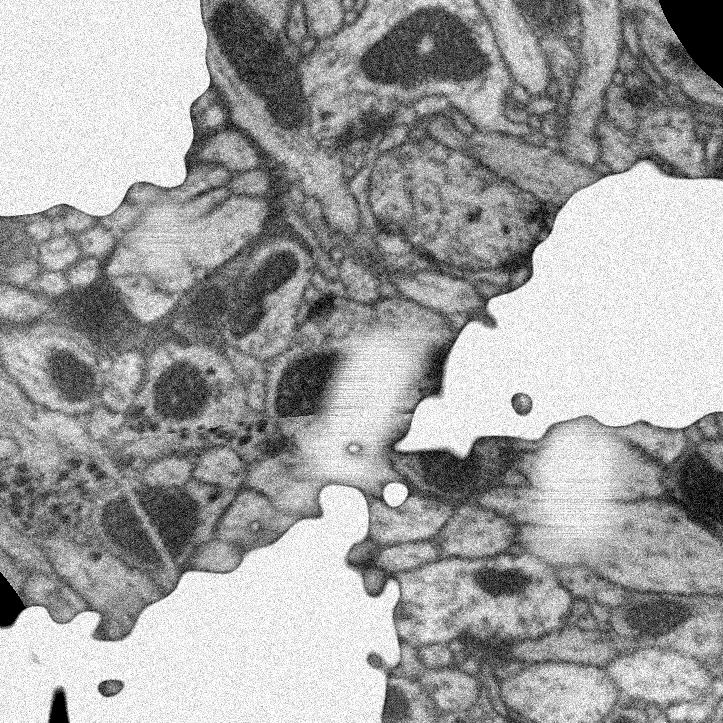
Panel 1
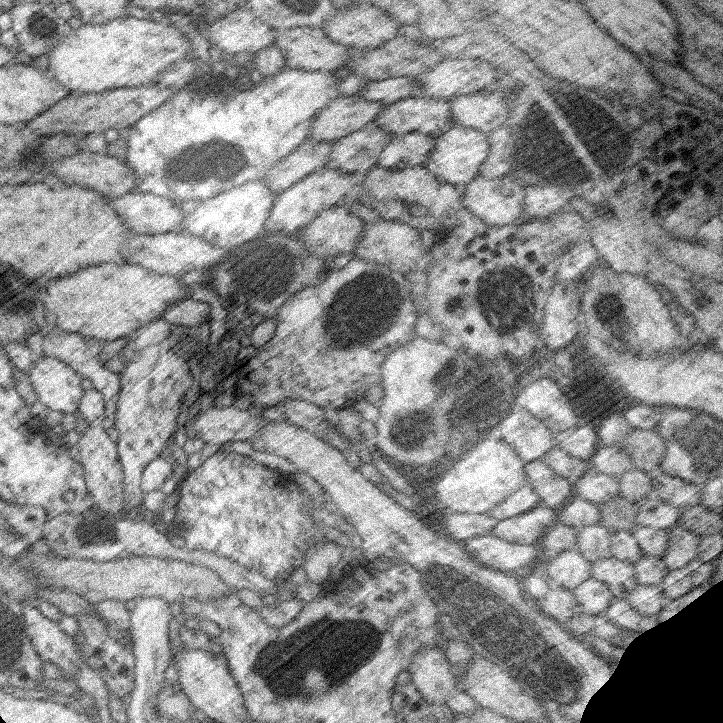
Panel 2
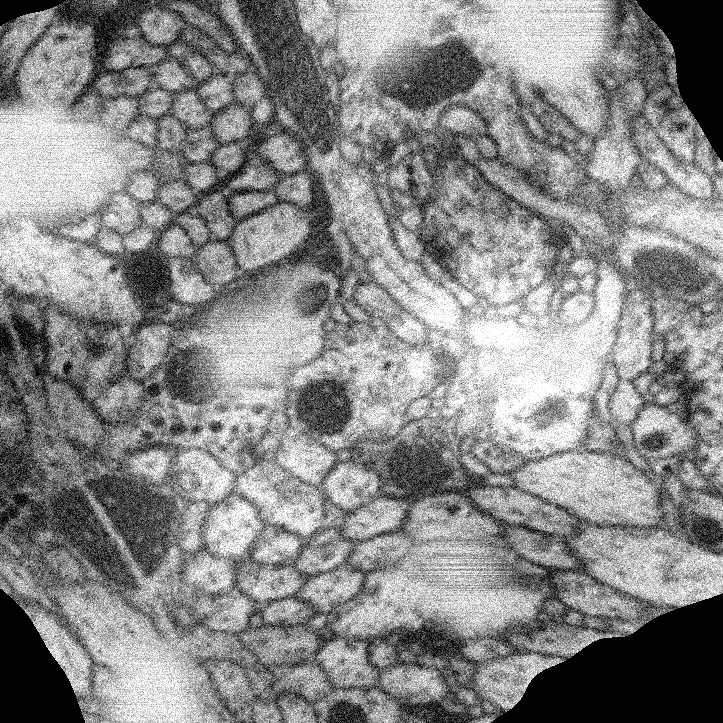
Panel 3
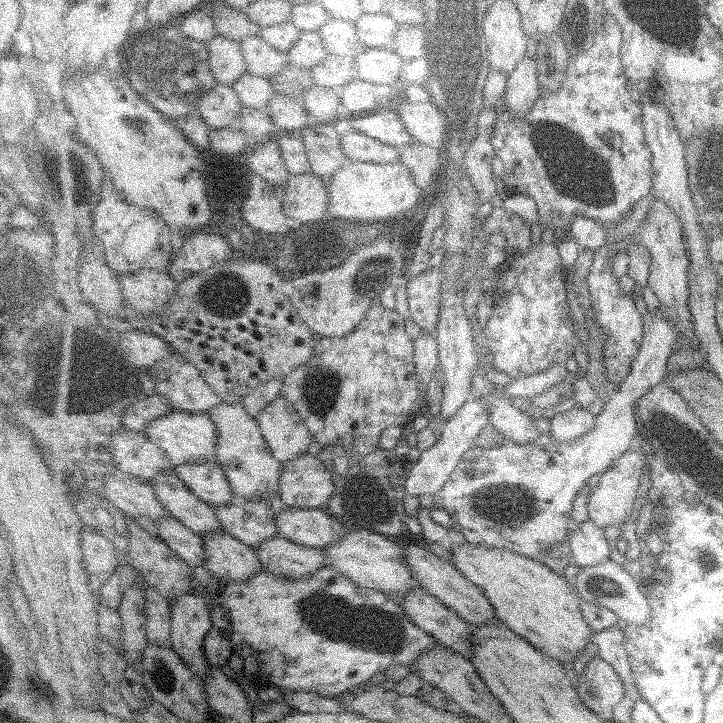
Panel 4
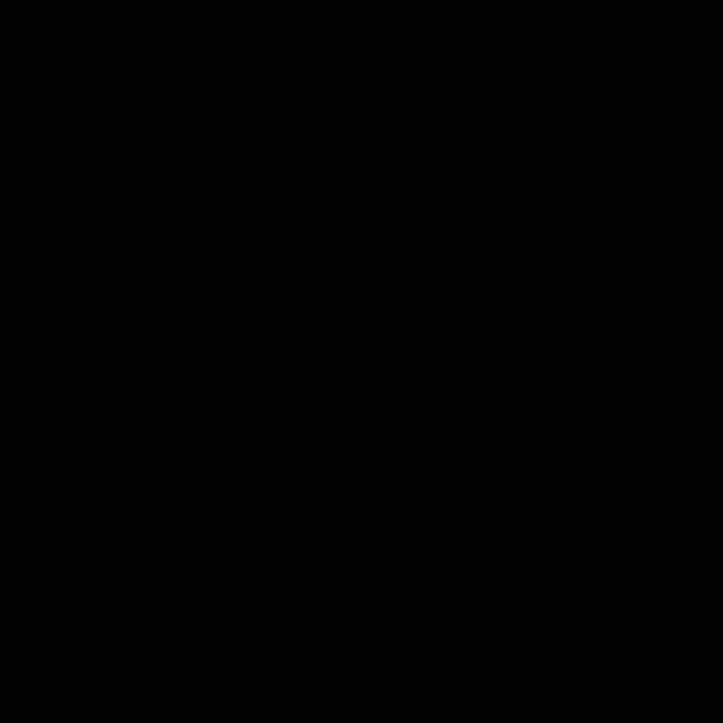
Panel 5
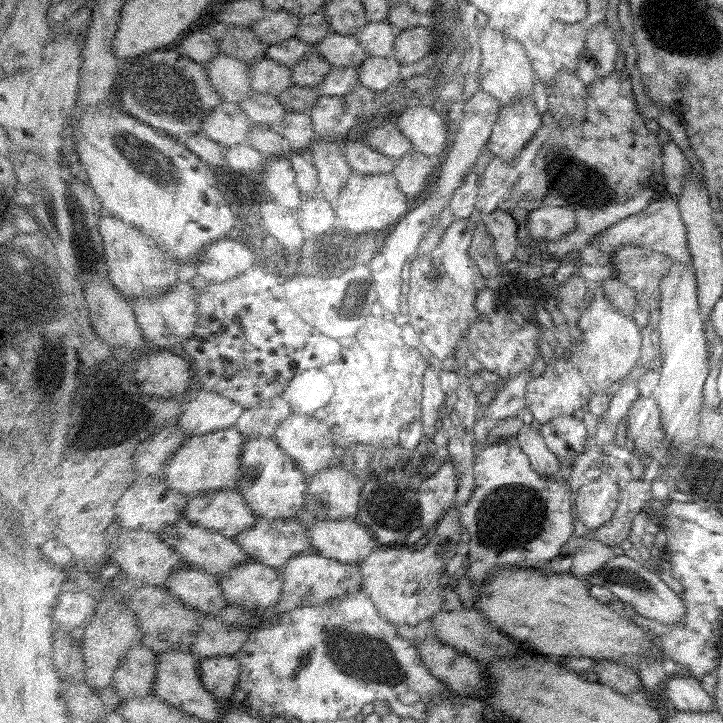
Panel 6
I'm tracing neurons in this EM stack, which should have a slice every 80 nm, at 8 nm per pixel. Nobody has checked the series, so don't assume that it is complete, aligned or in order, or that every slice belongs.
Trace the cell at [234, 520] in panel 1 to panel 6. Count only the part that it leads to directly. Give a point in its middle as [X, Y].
[208, 464]

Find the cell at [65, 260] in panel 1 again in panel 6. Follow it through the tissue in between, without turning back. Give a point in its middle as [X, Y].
[229, 127]

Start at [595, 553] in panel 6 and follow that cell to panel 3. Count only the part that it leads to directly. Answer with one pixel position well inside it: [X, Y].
[627, 405]

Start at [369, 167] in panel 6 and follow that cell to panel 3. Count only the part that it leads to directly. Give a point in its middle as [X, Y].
[243, 204]

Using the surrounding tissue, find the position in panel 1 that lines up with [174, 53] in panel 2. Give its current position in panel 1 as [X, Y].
[524, 687]

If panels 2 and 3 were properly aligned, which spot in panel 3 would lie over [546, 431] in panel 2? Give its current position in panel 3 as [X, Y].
[192, 260]

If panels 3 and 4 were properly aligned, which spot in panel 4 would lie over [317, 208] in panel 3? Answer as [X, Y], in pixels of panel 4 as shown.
[425, 186]

